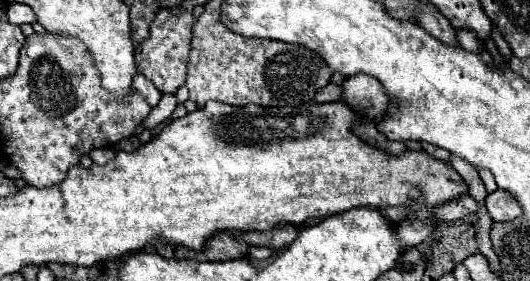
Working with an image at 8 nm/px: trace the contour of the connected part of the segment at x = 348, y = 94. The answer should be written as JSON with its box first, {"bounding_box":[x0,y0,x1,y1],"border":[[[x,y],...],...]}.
{"bounding_box":[343,74,389,118],"border":[[[355,74],[343,82],[343,100],[349,106],[363,112],[367,112],[367,108],[371,106],[371,116],[375,118],[375,116],[383,116],[389,96],[383,84],[375,76]]]}

